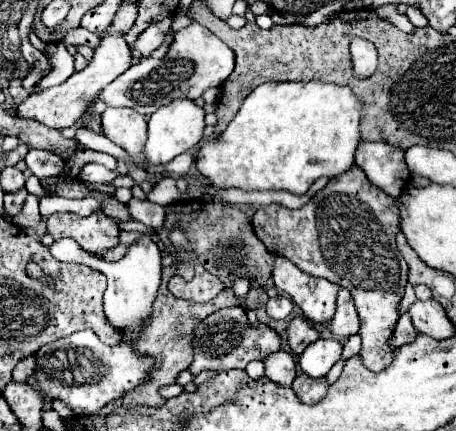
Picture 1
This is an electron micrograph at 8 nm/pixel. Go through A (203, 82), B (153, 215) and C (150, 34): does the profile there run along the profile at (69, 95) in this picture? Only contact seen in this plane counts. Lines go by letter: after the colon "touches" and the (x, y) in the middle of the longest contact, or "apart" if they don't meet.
A: touches (113, 79)
B: apart
C: touches (130, 53)

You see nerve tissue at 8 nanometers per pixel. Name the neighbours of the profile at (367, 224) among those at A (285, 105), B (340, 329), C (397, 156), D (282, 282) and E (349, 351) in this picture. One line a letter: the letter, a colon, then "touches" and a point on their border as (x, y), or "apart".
A: touches (343, 171)
B: touches (355, 307)
C: touches (373, 183)
D: touches (307, 273)
E: touches (360, 344)

